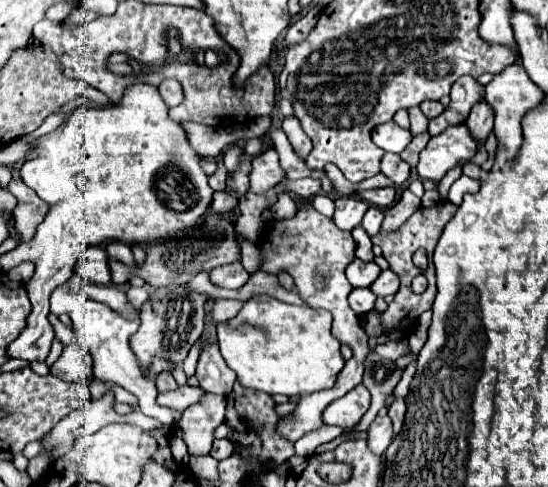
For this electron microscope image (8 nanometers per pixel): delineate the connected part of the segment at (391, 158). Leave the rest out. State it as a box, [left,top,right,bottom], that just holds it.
[381,153,409,185]

